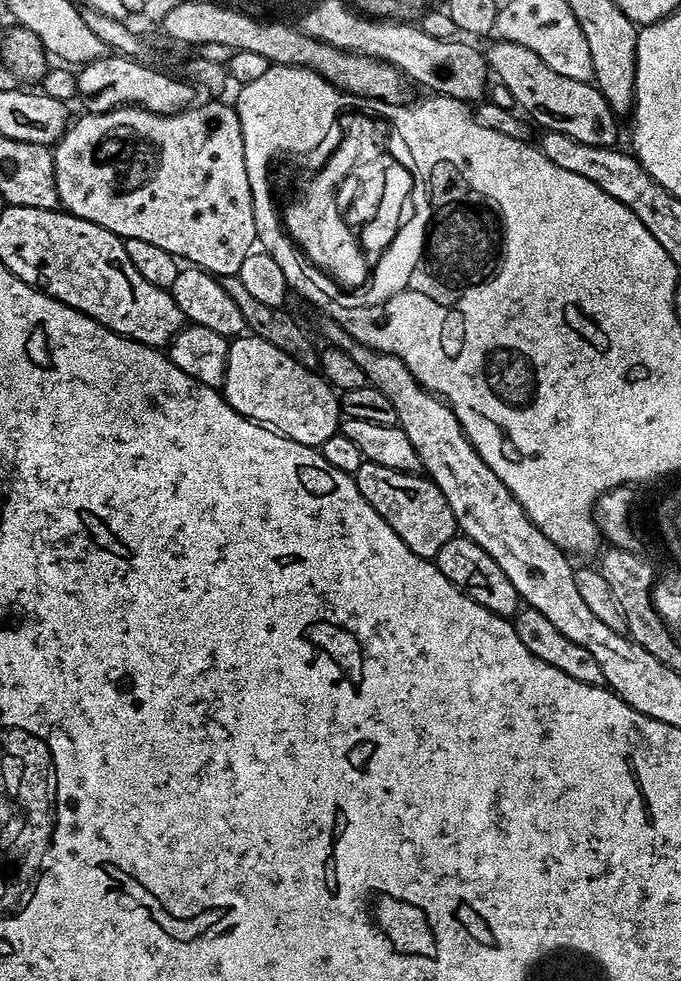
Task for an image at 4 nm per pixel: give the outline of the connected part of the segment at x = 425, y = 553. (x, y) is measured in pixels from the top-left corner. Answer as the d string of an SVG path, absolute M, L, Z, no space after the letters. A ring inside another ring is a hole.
M365 463L354 474L354 479L362 498L374 506L374 510L414 550L414 554L425 558L434 558L450 538L457 535L454 510L450 510L450 502L442 498L442 490L433 480L423 474L399 472L386 466Z

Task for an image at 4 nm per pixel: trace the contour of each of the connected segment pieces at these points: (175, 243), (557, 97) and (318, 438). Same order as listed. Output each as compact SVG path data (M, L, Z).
M204 104L201 108L189 106L183 112L175 112L163 116L157 112L147 112L144 108L125 106L109 112L90 112L80 114L73 119L63 136L56 141L52 157L54 158L54 178L58 186L59 207L71 216L94 222L116 236L129 240L142 238L142 242L150 242L161 250L166 250L171 256L187 262L189 265L211 272L213 276L235 276L239 273L242 262L254 251L256 239L256 223L254 222L254 206L250 178L246 174L246 158L244 157L244 135L240 129L240 119L235 107L228 104Z
M497 39L495 43L486 48L486 64L491 75L510 90L517 105L537 125L540 123L541 129L570 134L570 138L578 138L578 142L586 142L590 146L611 148L617 143L616 135L620 132L616 125L618 117L606 98L602 98L595 83L584 78L575 80L572 77L575 75L567 71L546 66L546 62L542 62L542 58L534 54L534 50L518 42Z
M251 334L235 337L229 343L226 358L226 378L222 395L228 405L247 420L254 420L257 424L267 424L294 442L302 442L306 446L319 449L326 442L326 438L337 435L342 424L342 413L337 389L333 388L319 371L302 366L290 358L278 346L270 346L266 338L258 338Z

